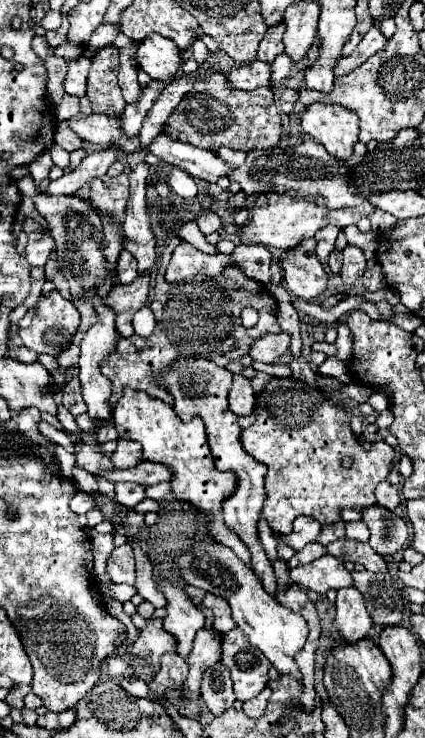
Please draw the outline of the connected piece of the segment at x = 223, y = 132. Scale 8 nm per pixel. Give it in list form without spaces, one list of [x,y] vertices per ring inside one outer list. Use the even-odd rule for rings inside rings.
[[[215,73],[209,77],[209,87],[191,91],[181,99],[181,103],[165,121],[163,129],[165,135],[173,139],[209,151],[217,151],[219,147],[241,151],[273,149],[279,143],[281,135],[281,115],[275,105],[275,95],[269,87],[255,91],[239,91],[231,87],[225,75]]]

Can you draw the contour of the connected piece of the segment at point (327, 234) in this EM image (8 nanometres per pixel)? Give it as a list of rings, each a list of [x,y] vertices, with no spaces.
[[[331,225],[323,227],[323,229],[315,235],[315,239],[317,239],[317,257],[319,257],[319,261],[327,261],[329,253],[331,253],[333,247],[335,247],[337,235],[339,235],[339,229],[337,229],[337,227],[331,227]]]

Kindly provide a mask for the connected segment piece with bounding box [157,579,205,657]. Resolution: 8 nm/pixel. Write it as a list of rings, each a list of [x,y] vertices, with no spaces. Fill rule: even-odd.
[[[159,579],[157,589],[167,599],[167,605],[165,605],[167,617],[163,619],[163,627],[177,639],[177,653],[181,657],[187,657],[187,651],[191,651],[195,633],[203,629],[205,615],[191,603],[183,587],[175,585],[173,581]]]

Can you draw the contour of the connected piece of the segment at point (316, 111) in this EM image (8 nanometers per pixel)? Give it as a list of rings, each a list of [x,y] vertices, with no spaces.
[[[313,103],[307,107],[307,111],[301,117],[301,127],[303,131],[319,141],[327,153],[331,153],[337,159],[349,159],[353,155],[353,145],[359,141],[359,117],[355,115],[355,111],[345,109],[337,103]]]

